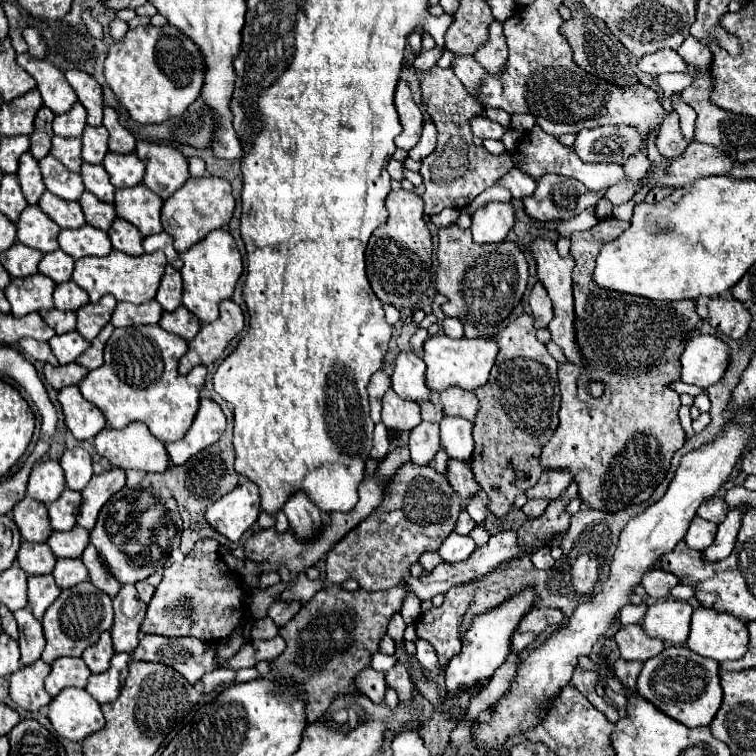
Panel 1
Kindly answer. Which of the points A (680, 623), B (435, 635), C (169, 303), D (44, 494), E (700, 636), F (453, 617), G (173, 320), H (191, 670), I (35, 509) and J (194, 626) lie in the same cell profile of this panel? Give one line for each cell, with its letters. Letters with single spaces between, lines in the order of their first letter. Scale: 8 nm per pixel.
A
B F
C
D
E
G
H
I
J

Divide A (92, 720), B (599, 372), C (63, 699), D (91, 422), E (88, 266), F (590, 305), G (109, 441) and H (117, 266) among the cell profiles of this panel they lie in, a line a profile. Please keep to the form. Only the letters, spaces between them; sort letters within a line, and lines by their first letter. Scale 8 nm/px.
A C
B F
D
E H
G

